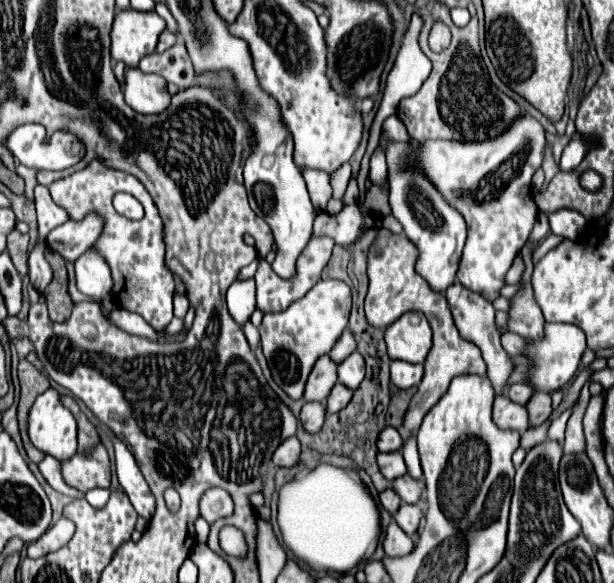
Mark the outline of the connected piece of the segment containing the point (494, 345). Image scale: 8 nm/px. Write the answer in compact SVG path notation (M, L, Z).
M460 283L450 285L450 289L444 295L448 299L448 305L450 305L450 311L452 311L458 333L482 351L482 359L486 361L486 367L488 367L488 379L492 381L496 393L504 393L506 385L508 385L508 375L512 373L512 361L500 345L500 331L496 329L492 303L488 303L482 295L478 295L474 291L464 289Z

